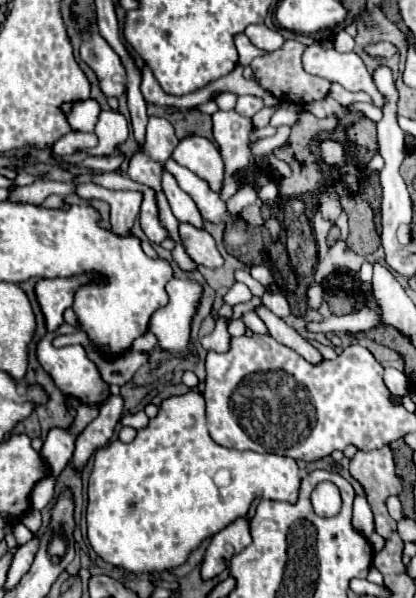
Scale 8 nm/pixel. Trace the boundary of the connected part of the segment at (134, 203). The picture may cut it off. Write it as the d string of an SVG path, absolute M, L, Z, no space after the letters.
M94 183L78 185L76 193L84 199L96 197L96 199L110 203L112 229L118 235L130 233L130 227L140 213L140 205L142 205L142 199L144 199L142 191L110 191L110 189L104 189L100 185L94 185Z

